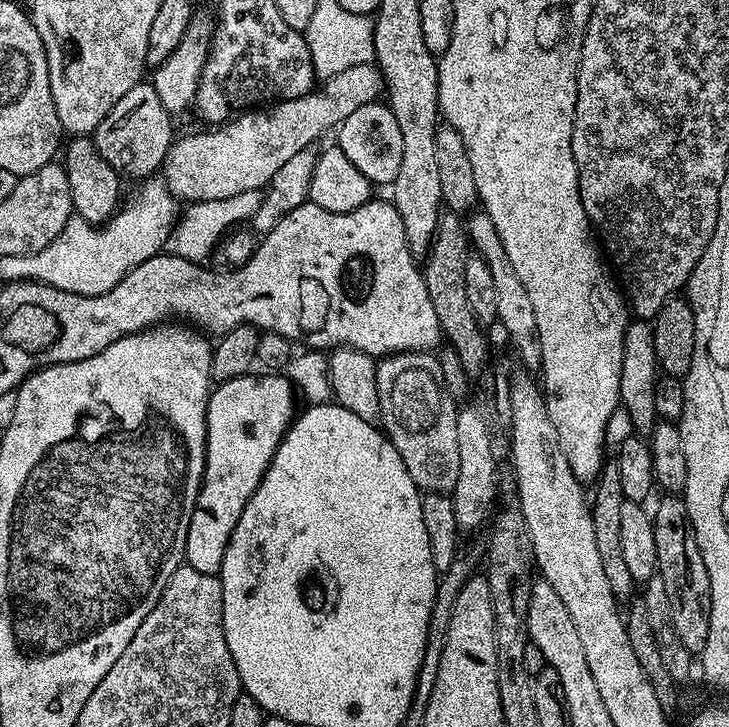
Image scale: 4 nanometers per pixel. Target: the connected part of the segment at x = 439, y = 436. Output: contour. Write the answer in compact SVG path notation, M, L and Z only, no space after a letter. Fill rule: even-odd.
M427 351L398 352L377 363L379 423L402 462L406 462L416 487L428 494L448 494L458 476L458 408L444 397L444 388L432 373L433 357L428 355Z

